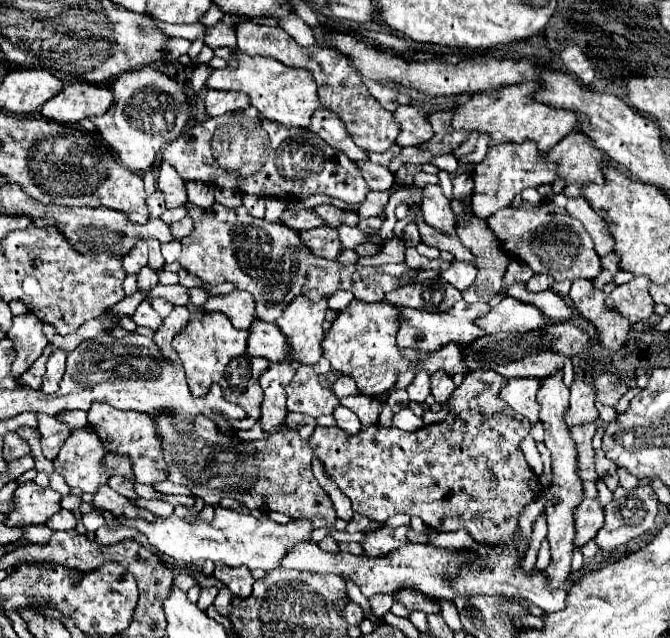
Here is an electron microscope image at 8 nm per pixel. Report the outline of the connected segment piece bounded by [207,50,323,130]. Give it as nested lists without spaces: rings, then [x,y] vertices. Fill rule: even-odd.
[[[233,50],[239,58],[239,66],[235,70],[223,68],[213,70],[213,74],[207,80],[209,88],[215,90],[239,90],[245,92],[251,98],[251,106],[259,110],[259,114],[267,120],[277,120],[279,124],[287,128],[299,128],[307,130],[311,124],[311,116],[315,110],[321,110],[321,100],[317,92],[317,84],[311,78],[311,74],[303,68],[287,68],[279,60],[265,58],[265,56],[249,56],[239,50]]]

